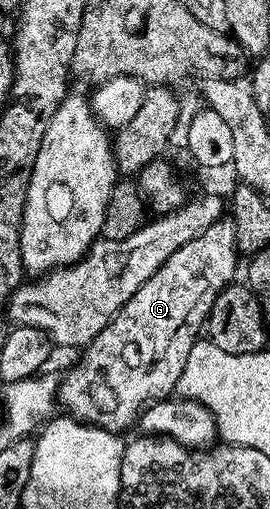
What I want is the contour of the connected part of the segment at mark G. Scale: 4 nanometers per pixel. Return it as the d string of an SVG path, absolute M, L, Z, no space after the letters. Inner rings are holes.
M221 218L198 238L186 242L153 274L118 311L99 334L83 349L80 361L58 380L58 404L69 417L101 428L104 431L124 434L128 427L135 425L149 401L155 402L171 397L176 392L176 382L182 374L182 366L196 345L202 329L216 301L216 296L233 283L236 272L236 239L231 219Z

